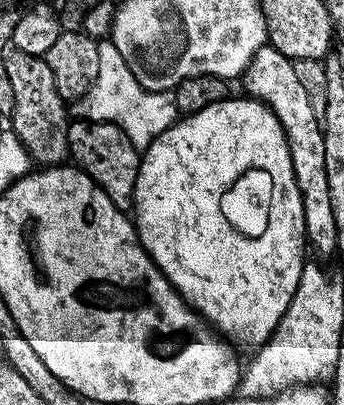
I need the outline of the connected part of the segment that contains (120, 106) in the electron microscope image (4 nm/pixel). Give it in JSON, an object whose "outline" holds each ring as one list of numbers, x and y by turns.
{"outline":[[112,41,98,42,99,49,99,77,95,79,95,85,81,99,76,100,76,114,82,119,91,121,103,121,114,123,127,133,131,145,138,149,144,149,159,137,169,127,173,126,179,118,179,112,172,94,167,91,148,91,135,81,135,73,127,69,127,61,115,49]]}

